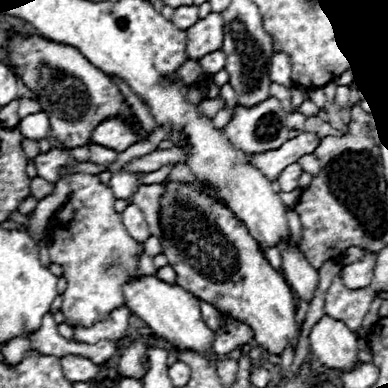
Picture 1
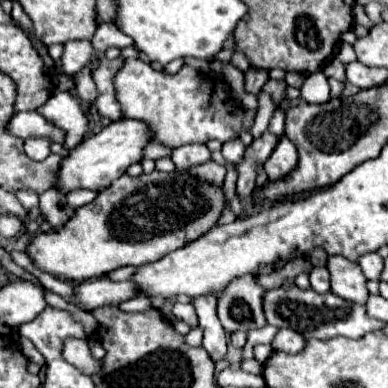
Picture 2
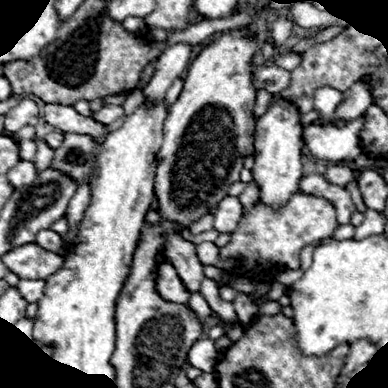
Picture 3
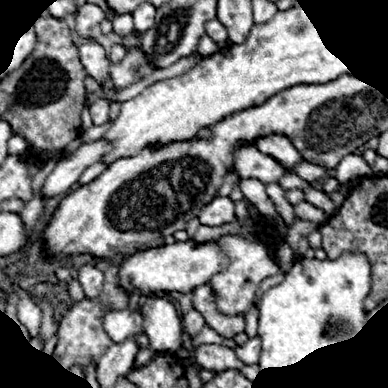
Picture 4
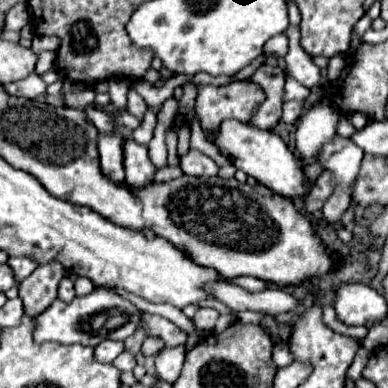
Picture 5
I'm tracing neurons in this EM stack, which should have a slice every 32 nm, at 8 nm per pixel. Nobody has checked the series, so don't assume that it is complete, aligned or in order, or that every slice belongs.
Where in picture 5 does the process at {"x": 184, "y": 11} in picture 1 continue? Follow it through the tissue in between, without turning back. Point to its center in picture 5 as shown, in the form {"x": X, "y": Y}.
{"x": 21, "y": 267}

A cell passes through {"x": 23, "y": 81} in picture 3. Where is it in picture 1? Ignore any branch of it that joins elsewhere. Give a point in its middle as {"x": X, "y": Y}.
{"x": 346, "y": 205}

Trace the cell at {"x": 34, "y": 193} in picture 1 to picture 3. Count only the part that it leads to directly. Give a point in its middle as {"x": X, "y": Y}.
{"x": 246, "y": 310}

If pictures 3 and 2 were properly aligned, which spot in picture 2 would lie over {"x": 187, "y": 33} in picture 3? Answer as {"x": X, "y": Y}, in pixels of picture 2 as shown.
{"x": 72, "y": 299}

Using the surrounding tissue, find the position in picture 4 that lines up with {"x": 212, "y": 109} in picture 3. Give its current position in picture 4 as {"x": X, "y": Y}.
{"x": 111, "y": 212}

